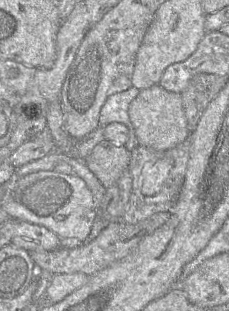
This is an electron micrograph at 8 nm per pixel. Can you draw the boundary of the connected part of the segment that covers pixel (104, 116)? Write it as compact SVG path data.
M131 86L129 89L110 95L99 114L99 124L105 127L112 122L120 122L129 130L129 137L124 145L130 152L139 145L134 126L129 118L128 108L131 101L139 94L140 89Z

